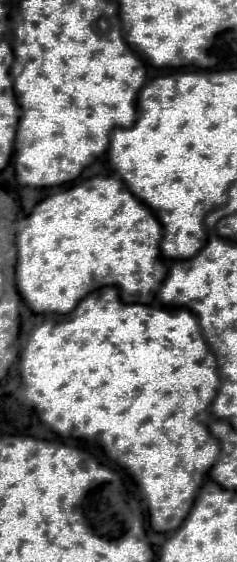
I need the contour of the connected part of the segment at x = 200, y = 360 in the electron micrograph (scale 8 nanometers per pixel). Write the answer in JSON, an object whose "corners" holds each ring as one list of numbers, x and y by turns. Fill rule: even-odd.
{"corners":[[97,291,95,301,87,299,83,303,77,305,77,309,73,309,69,315,55,315,51,319,47,319,43,325,39,325,23,353,19,359,19,375,23,371,23,385,27,387,27,391,33,397,33,403,37,405,37,409,41,411,41,419,43,423,49,423,49,427,59,435,59,437,73,437,73,439,97,439,99,445,103,447,105,455,113,461,117,461,119,467,123,467,131,477,135,477,135,481,141,485,141,489,147,495,147,505,149,505,149,523,151,529,157,533,163,531,173,531,177,529,183,519,187,517,195,493,199,489,199,483,203,483,209,467,213,465,213,461,217,459,219,453,219,445,217,441,209,435,205,421,209,419,209,405,217,393,219,387,219,375,217,375,217,363,215,363,215,355,209,351,207,343,201,337,201,327,197,323,197,319,191,315,189,309,163,309,163,307,151,307,151,305,127,305,121,303,119,299,109,299,109,295,103,295]]}

